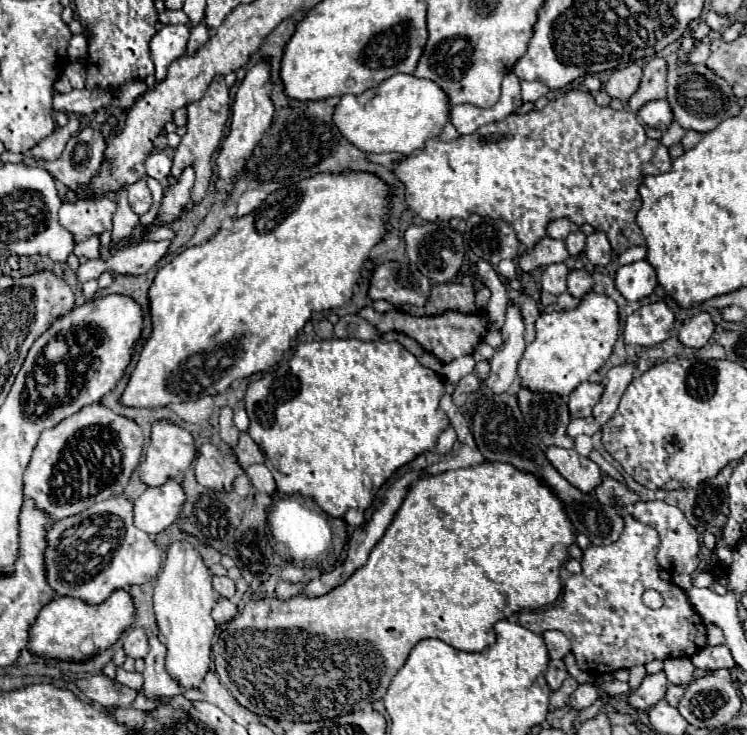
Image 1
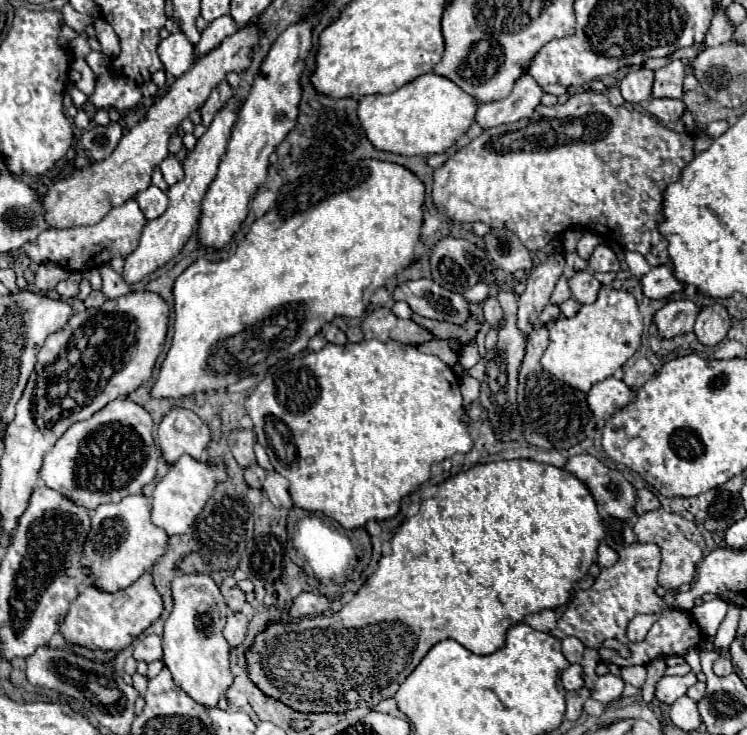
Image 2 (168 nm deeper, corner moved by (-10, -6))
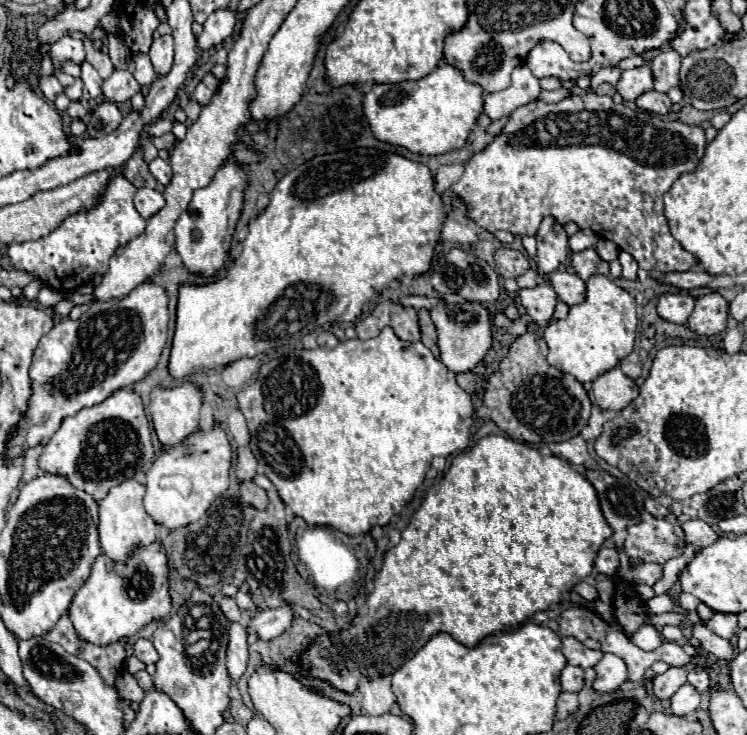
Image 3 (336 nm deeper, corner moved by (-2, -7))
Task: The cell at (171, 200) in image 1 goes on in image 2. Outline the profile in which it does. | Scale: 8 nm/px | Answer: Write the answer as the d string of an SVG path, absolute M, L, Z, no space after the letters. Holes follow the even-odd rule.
M230 97L228 103L216 113L216 117L210 123L208 131L198 139L196 147L186 153L186 159L182 163L186 175L184 175L182 181L174 183L168 189L170 205L168 205L166 213L160 215L158 219L152 219L152 221L146 223L146 227L142 231L142 237L140 237L140 243L138 243L138 249L132 255L128 255L126 261L124 261L122 277L124 277L124 281L128 285L140 283L144 277L148 277L150 273L154 273L156 269L160 269L164 263L168 263L172 257L176 257L182 251L184 243L194 233L194 227L196 227L198 217L200 217L202 197L208 191L208 185L212 183L212 179L216 177L218 163L220 163L222 155L226 153L230 131L232 131L236 119L238 119L238 109L240 109L240 99L238 97Z

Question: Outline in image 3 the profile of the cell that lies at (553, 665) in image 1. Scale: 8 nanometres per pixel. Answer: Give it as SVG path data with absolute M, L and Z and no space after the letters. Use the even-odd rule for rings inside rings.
M566 664L560 674L560 686L566 692L580 692L584 686L584 670L580 666Z

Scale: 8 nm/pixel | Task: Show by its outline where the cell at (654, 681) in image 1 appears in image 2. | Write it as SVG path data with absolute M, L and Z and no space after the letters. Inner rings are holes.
M664 675L656 685L656 699L660 699L666 705L672 705L694 683L696 683L696 675L684 675L684 677L668 677L668 675Z

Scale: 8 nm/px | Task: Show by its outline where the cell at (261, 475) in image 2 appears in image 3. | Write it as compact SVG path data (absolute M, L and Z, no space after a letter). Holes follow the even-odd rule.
M246 480L246 482L240 482L240 494L242 494L242 502L244 504L250 504L258 510L264 510L268 506L268 496L262 488L258 488L252 480Z

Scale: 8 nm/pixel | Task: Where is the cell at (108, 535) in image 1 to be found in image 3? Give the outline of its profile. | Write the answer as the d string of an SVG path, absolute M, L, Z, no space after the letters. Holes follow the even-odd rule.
M126 480L124 484L112 488L112 492L108 492L108 496L98 504L98 514L100 514L100 524L98 524L98 540L100 540L100 548L102 552L120 564L126 564L126 560L144 546L150 546L156 540L156 532L158 526L156 522L146 514L144 506L142 506L142 498L144 498L144 484L140 484L138 480Z

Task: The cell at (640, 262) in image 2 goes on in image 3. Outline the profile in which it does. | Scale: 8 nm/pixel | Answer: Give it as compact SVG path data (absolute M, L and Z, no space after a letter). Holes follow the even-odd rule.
M620 252L618 260L620 260L620 264L622 264L622 276L624 276L626 280L636 280L636 270L638 270L636 260L634 260L628 252Z

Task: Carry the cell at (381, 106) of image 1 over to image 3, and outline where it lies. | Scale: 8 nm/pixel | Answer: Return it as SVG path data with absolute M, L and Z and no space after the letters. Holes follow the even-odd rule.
M440 62L440 66L434 72L416 82L376 84L368 94L364 94L362 110L376 140L408 148L414 154L446 154L450 150L466 146L466 136L474 128L476 118L482 112L482 104L484 104L482 88L478 84L468 84L460 76L460 70L452 68L446 62Z

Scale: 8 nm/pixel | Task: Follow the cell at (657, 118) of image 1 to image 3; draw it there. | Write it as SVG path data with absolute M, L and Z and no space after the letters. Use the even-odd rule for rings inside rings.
M648 90L648 92L644 92L642 96L638 96L636 106L642 108L642 110L646 110L646 112L664 116L664 114L670 112L672 102L670 102L668 94L662 94L662 92L656 92L656 90Z

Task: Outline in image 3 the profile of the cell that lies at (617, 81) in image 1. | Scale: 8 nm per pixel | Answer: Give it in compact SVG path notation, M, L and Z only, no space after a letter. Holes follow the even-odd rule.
M640 66L622 72L616 90L624 100L636 100L640 94L652 90L652 70L648 66Z

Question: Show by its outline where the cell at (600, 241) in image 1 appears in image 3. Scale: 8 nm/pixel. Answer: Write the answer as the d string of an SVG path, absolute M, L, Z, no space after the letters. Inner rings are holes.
M588 248L588 250L584 250L584 252L572 254L574 272L576 272L582 280L588 280L590 276L594 276L598 264L600 264L600 256L596 254L594 248Z

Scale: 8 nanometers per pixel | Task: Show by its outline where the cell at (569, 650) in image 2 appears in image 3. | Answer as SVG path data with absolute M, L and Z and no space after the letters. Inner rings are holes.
M562 638L562 654L566 656L568 664L574 664L580 668L596 666L602 660L600 650L588 650L576 638Z

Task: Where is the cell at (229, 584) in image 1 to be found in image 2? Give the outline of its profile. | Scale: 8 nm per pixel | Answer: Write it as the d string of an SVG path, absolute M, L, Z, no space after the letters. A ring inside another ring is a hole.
M222 587L222 595L224 595L224 599L226 599L226 603L228 603L228 607L230 607L232 611L242 611L242 607L244 607L244 603L246 603L246 597L244 597L244 593L240 591L240 587L232 587L232 589Z

